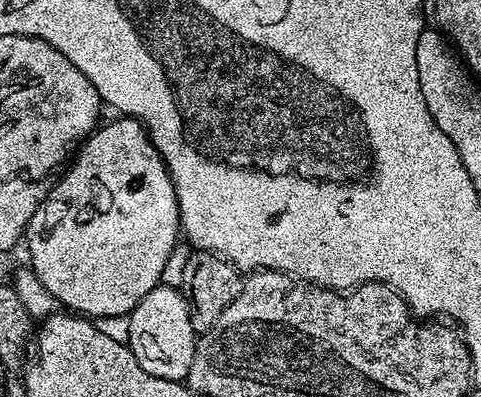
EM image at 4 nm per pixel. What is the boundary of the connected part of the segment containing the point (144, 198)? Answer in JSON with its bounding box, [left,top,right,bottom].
[26,116,182,318]

